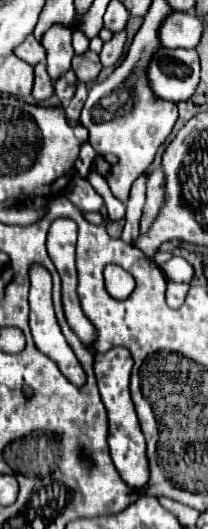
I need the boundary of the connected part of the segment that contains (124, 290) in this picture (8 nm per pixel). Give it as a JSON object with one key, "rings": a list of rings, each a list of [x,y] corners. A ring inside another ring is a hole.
{"rings":[[[120,266],[105,267],[103,275],[106,290],[115,299],[128,298],[135,288],[135,280],[132,275]]]}

